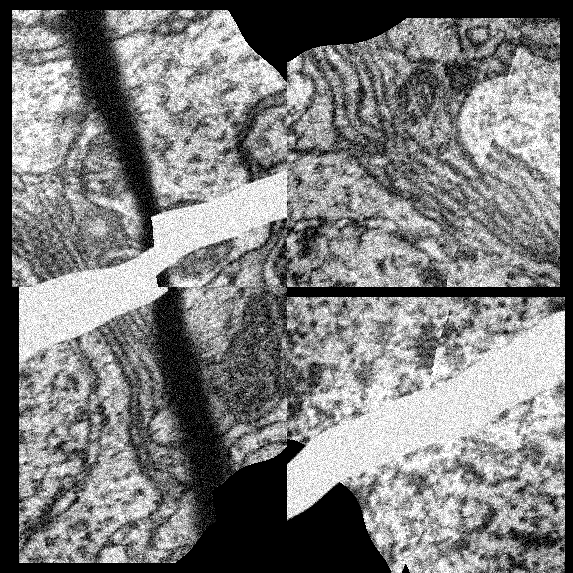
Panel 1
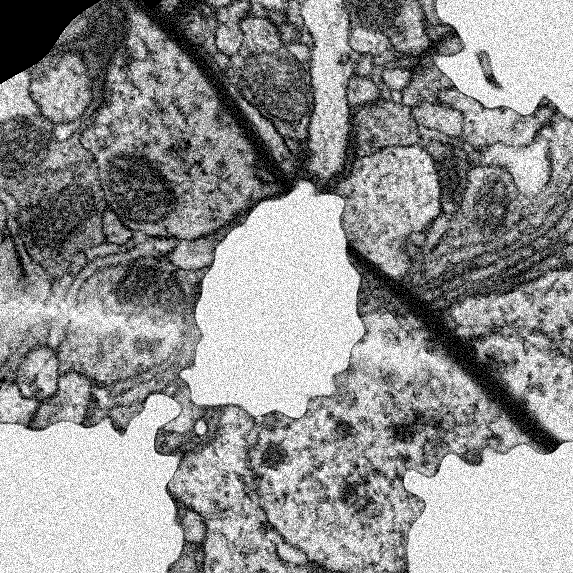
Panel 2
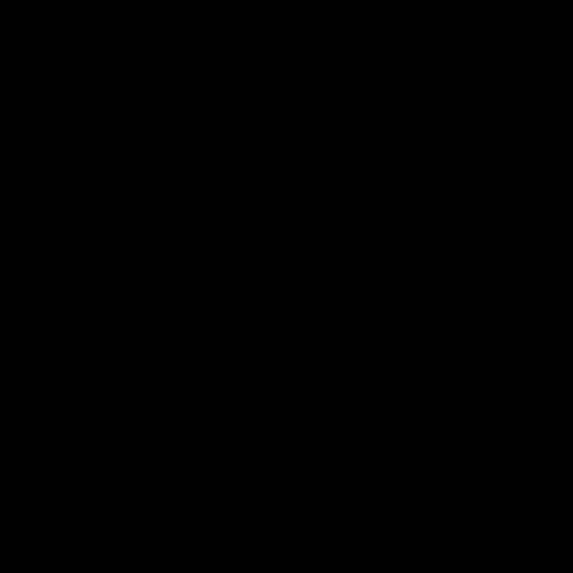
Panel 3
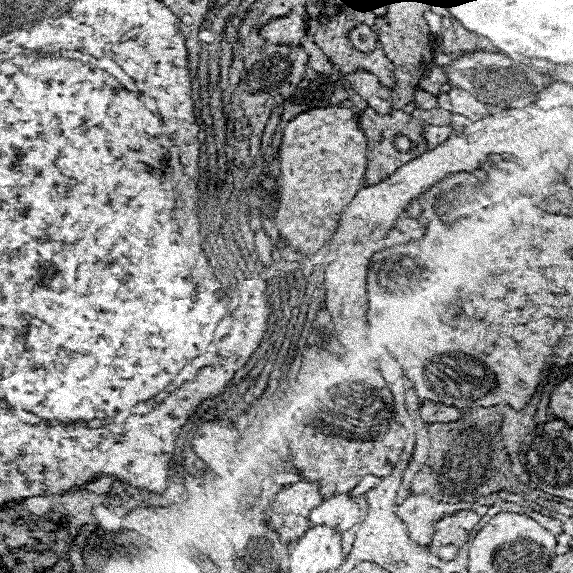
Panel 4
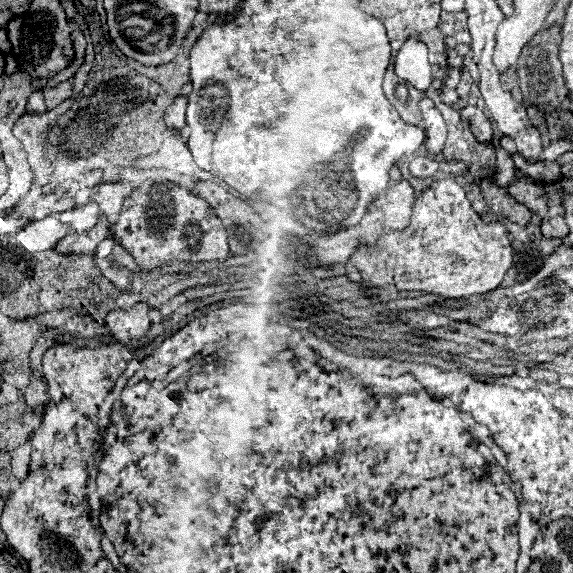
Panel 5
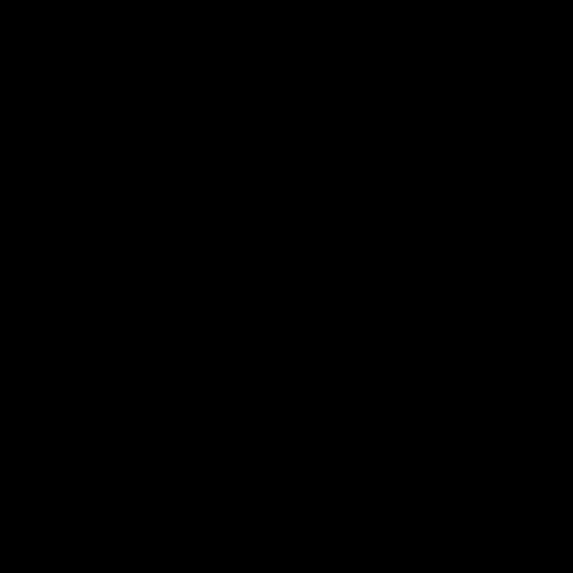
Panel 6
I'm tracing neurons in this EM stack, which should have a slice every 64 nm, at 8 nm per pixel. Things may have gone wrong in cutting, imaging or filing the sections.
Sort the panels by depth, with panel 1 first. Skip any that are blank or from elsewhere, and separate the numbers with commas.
1, 5, 4, 2

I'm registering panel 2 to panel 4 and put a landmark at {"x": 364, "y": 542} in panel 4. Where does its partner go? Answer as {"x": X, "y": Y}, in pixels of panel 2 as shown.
{"x": 5, "y": 349}

